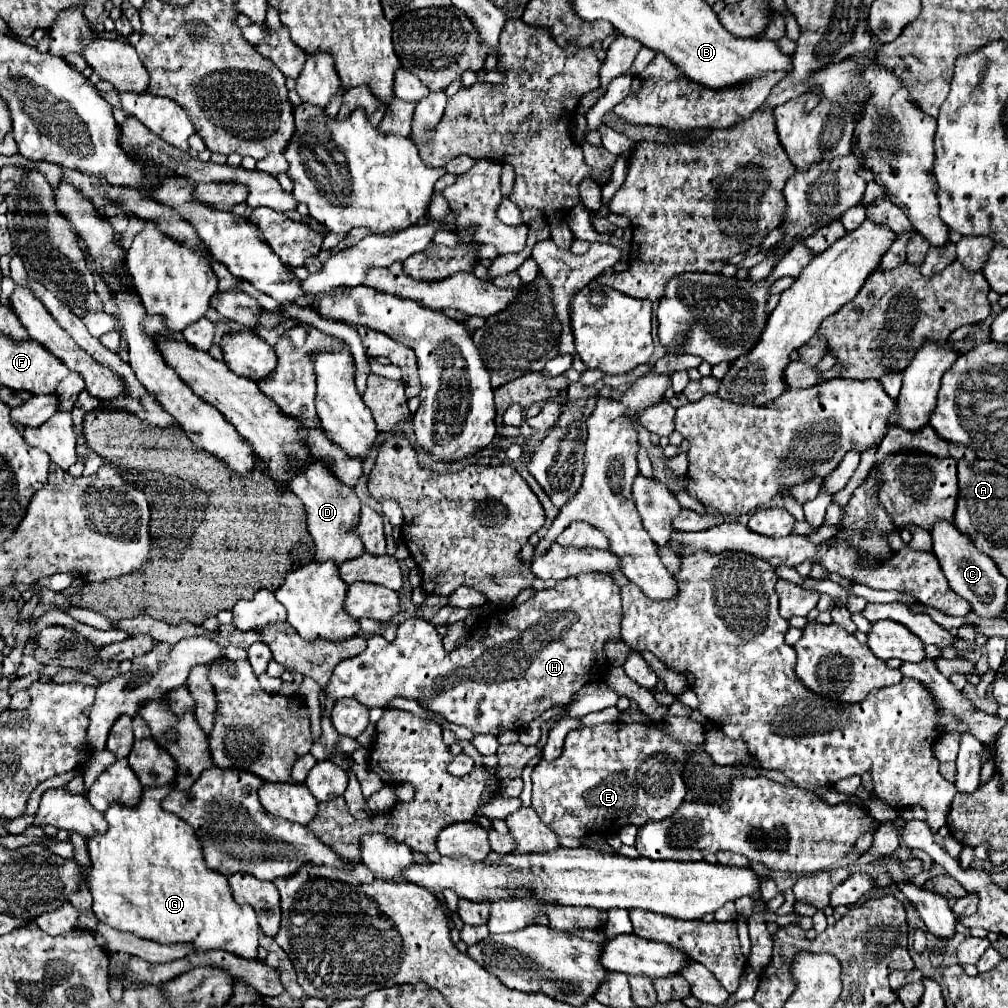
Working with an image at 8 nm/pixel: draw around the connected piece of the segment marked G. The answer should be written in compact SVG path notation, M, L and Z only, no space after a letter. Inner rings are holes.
M171 784L143 788L137 806L111 802L105 810L109 824L105 834L87 840L91 856L93 912L99 922L115 930L133 932L155 942L193 942L197 950L221 948L237 956L257 958L259 924L251 906L235 902L227 876L211 870L203 858L201 840L195 830L161 808Z

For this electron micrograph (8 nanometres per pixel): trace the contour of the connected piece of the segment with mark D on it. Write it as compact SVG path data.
M305 462L295 470L291 480L287 482L287 488L297 494L307 510L307 524L309 532L315 540L317 552L315 560L335 560L337 564L357 558L365 552L363 540L357 534L357 524L359 524L359 498L353 488L343 484L333 472L327 470L325 464L317 462Z

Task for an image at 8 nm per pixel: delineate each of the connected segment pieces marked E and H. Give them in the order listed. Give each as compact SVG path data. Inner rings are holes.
M669 716L665 718L663 726L657 728L657 726L651 726L651 724L639 724L639 722L633 722L633 724L625 724L625 722L613 722L613 724L597 724L597 726L591 726L591 728L579 728L579 730L573 730L571 734L567 734L567 742L563 746L563 752L559 758L547 762L545 758L533 768L533 774L531 774L531 780L533 780L533 808L535 812L539 814L539 818L551 826L551 830L555 830L559 836L585 836L585 834L593 834L593 832L607 832L607 834L613 834L619 830L619 826L625 826L625 824L635 824L635 826L643 826L645 822L649 820L663 820L667 816L671 816L683 802L685 802L685 794L687 794L687 788L685 788L685 782L683 782L683 768L685 768L685 762L687 758L691 756L693 748L695 746L703 746L705 744L705 730L703 726L699 726L695 720L691 718L681 718L681 716Z
M587 572L575 578L565 578L563 582L557 582L555 588L537 592L529 602L493 614L493 618L489 618L489 628L485 622L477 624L471 638L455 646L451 652L443 648L441 634L427 620L411 618L405 622L417 622L417 646L407 640L387 642L379 634L371 636L361 654L339 662L325 688L325 696L331 702L347 696L359 698L359 702L369 708L387 708L395 698L419 698L423 708L441 714L447 722L463 724L473 734L499 736L511 728L519 730L553 706L565 706L585 682L601 678L603 668L607 668L603 644L609 638L619 638L621 596L619 586L613 582L611 574L605 572Z

